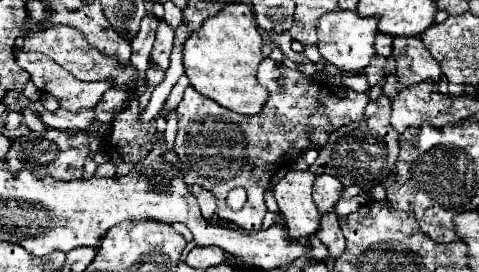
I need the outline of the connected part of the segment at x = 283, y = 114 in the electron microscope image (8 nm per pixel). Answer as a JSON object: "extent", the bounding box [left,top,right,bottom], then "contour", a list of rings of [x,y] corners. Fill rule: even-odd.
{"extent":[175,58,369,230],"contour":[[[265,58],[261,62],[259,82],[275,84],[275,90],[269,94],[267,104],[257,116],[235,114],[211,98],[199,94],[193,86],[185,90],[183,100],[177,106],[179,130],[175,152],[179,156],[179,170],[217,170],[217,174],[205,186],[211,194],[217,194],[217,216],[243,230],[259,230],[263,216],[267,214],[263,194],[269,186],[271,174],[275,172],[267,168],[273,164],[275,168],[283,168],[309,148],[319,150],[323,144],[327,144],[327,136],[335,128],[367,120],[363,110],[369,102],[367,94],[357,94],[353,90],[337,96],[333,88],[329,88],[329,84],[321,84],[317,76],[305,76],[299,70],[291,70],[283,64],[273,62],[271,58]],[[237,186],[243,186],[249,194],[247,204],[241,208],[241,212],[233,212],[225,204],[229,190]]]}

